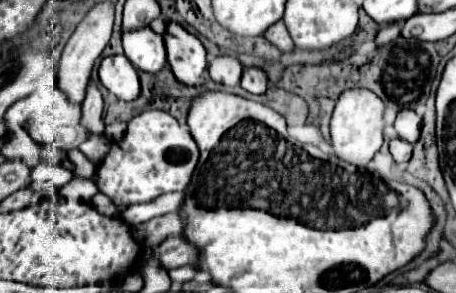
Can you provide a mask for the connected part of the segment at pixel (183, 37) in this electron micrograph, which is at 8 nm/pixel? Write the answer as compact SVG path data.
M166 22L164 46L168 52L168 62L182 84L188 86L204 84L202 72L208 66L206 50L194 34L190 34L178 22Z

